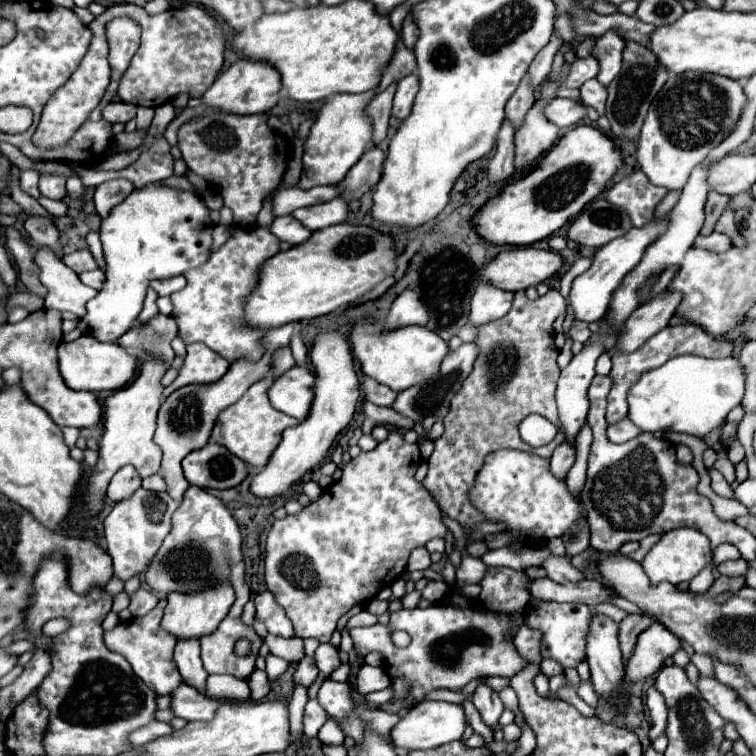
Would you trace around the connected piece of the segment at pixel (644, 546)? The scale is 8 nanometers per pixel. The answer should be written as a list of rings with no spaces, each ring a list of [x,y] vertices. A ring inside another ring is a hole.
[[[656,533],[656,535],[648,535],[648,537],[644,537],[644,539],[640,541],[640,549],[634,551],[630,557],[632,557],[632,559],[644,559],[644,555],[656,545],[656,541],[660,541],[660,537],[662,537],[662,533]]]

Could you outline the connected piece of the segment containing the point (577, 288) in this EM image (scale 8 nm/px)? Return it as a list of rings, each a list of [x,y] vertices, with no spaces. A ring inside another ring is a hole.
[[[654,217],[650,223],[646,223],[646,227],[630,229],[628,235],[622,235],[622,237],[606,243],[604,247],[600,247],[594,253],[592,267],[588,271],[584,271],[582,275],[578,275],[572,283],[570,305],[574,309],[576,319],[586,321],[586,323],[594,323],[594,321],[602,319],[602,315],[606,313],[606,307],[610,305],[612,291],[622,283],[624,275],[638,265],[638,259],[642,259],[642,251],[646,251],[646,243],[654,243],[654,235],[662,235],[662,231],[666,231],[666,217],[664,219]]]

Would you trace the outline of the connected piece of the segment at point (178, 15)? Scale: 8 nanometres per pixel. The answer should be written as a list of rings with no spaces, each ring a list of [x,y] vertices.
[[[132,3],[112,5],[88,25],[94,33],[94,43],[98,43],[98,39],[106,39],[106,25],[114,17],[132,17],[142,25],[142,45],[132,57],[132,63],[118,87],[118,95],[124,103],[156,109],[164,103],[170,103],[180,93],[202,97],[220,73],[224,63],[226,37],[218,27],[218,21],[204,7],[184,3],[184,7],[180,9],[168,9],[158,15],[148,15],[142,7]]]

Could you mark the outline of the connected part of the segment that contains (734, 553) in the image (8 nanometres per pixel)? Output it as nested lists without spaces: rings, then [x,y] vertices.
[[[724,543],[718,546],[713,551],[713,562],[714,562],[714,568],[713,568],[713,574],[715,578],[718,578],[720,574],[717,571],[717,566],[727,560],[734,560],[741,558],[741,554],[738,551],[738,549],[729,543]]]

